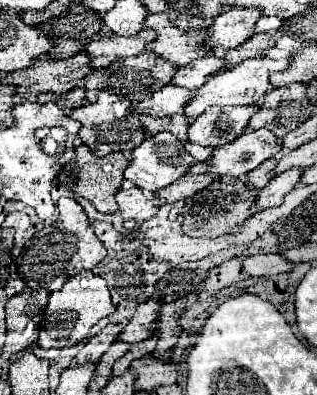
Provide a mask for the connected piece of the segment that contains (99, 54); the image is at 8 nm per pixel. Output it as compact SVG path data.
M146 28L144 34L122 38L122 36L110 36L96 42L90 42L86 46L86 54L92 54L92 66L106 68L112 62L126 58L126 56L138 56L146 52L148 44L156 40L156 32L152 28Z

